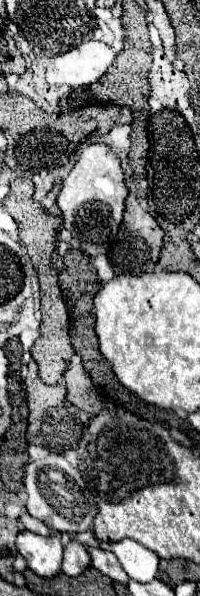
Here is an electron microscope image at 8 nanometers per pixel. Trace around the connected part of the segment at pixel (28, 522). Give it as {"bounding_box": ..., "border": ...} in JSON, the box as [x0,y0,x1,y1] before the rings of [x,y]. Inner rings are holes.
{"bounding_box":[21,513,61,537],"border":[[[25,513],[21,518],[24,528],[31,532],[37,533],[42,536],[51,536],[57,535],[57,537],[61,537],[61,533],[57,533],[57,531],[49,529],[43,522],[31,517],[28,513]]]}

